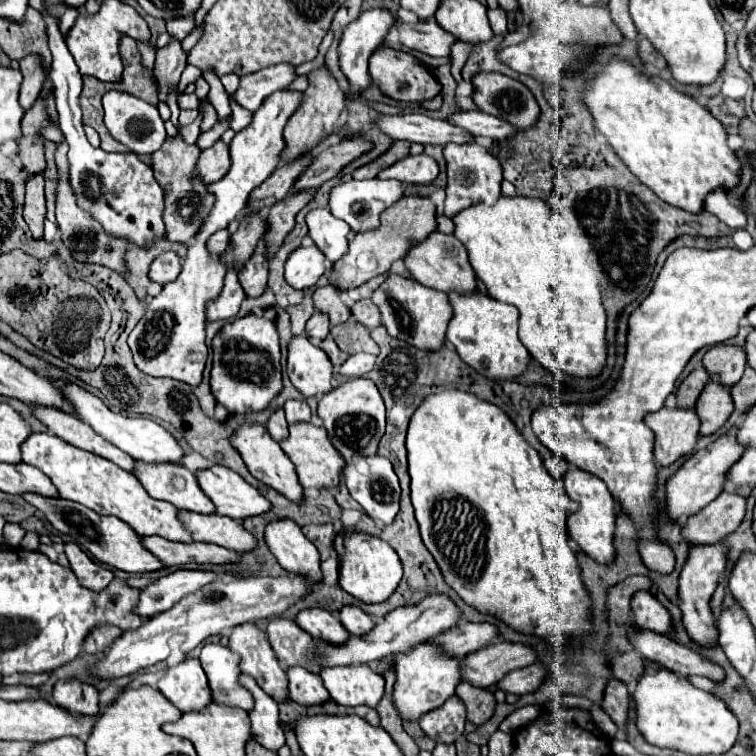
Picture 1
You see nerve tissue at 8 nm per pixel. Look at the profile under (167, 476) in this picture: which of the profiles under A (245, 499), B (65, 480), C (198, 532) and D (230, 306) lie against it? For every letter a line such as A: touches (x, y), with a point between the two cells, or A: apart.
A: touches (204, 493)
B: touches (151, 495)
C: touches (196, 512)
D: apart

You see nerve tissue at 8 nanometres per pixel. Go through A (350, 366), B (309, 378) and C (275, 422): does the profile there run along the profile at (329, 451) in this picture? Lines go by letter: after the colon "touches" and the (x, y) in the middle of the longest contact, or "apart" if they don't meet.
A: apart
B: apart
C: touches (288, 434)

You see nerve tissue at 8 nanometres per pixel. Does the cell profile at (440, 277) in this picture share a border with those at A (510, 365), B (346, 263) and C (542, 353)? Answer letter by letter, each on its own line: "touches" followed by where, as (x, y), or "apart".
A: touches (460, 290)
B: touches (417, 243)
C: touches (467, 255)

